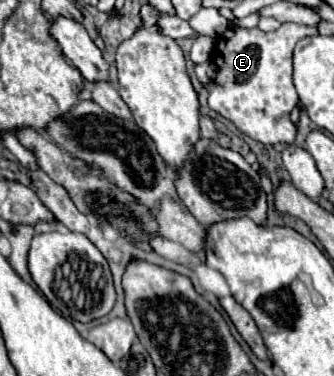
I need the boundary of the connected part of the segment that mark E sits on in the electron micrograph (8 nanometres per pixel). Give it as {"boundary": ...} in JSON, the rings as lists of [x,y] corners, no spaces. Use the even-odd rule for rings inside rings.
{"boundary":[[[282,24],[276,32],[262,32],[260,28],[246,30],[240,26],[228,28],[216,42],[216,52],[222,60],[214,60],[216,76],[210,84],[208,106],[220,116],[228,118],[242,134],[250,136],[256,142],[292,144],[296,138],[296,126],[290,120],[290,112],[298,104],[298,94],[292,84],[292,52],[298,40],[306,36],[316,36],[316,34],[318,34],[316,28],[302,26],[302,24]]]}

